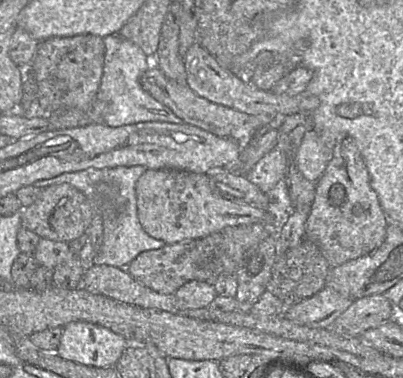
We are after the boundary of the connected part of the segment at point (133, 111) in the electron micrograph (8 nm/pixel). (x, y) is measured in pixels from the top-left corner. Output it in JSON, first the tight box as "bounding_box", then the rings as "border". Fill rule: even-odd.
{"bounding_box":[96,33,183,127],"border":[[[118,33],[103,37],[103,41],[105,44],[104,67],[96,95],[96,100],[102,101],[102,123],[111,127],[151,121],[183,123],[182,119],[168,106],[156,100],[142,88],[141,76],[150,67],[155,66],[148,63],[148,55],[138,45]]]}

